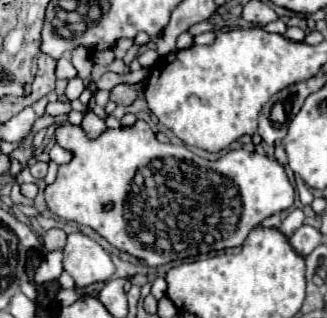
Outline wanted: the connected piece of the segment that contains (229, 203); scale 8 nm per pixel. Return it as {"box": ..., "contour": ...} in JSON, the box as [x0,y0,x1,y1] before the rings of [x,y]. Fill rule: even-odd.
{"box":[44,121,294,267],"contour":[[[136,121],[132,127],[106,129],[94,141],[86,137],[82,127],[62,125],[56,131],[56,141],[70,149],[74,157],[68,165],[60,165],[56,181],[46,187],[44,195],[48,207],[66,221],[92,227],[108,243],[124,253],[144,259],[150,267],[238,247],[266,217],[290,209],[294,203],[294,187],[276,159],[236,149],[216,161],[208,161],[194,155],[184,145],[160,143],[144,121]],[[108,201],[114,205],[112,211],[102,209]]]}

